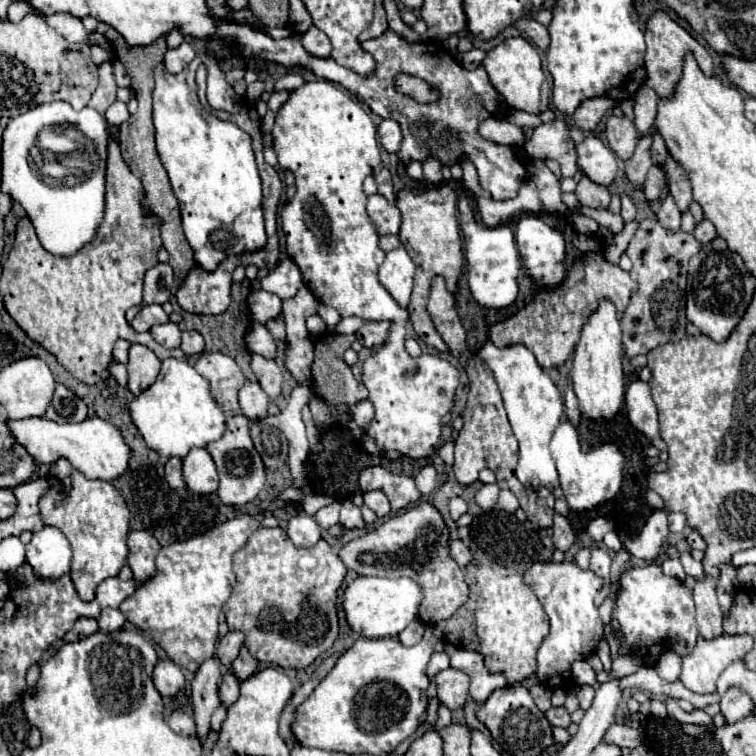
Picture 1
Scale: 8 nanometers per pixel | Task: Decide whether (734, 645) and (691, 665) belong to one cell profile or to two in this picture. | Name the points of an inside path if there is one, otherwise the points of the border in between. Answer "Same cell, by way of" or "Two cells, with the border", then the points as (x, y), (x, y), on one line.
Same cell, by way of (712, 654)

